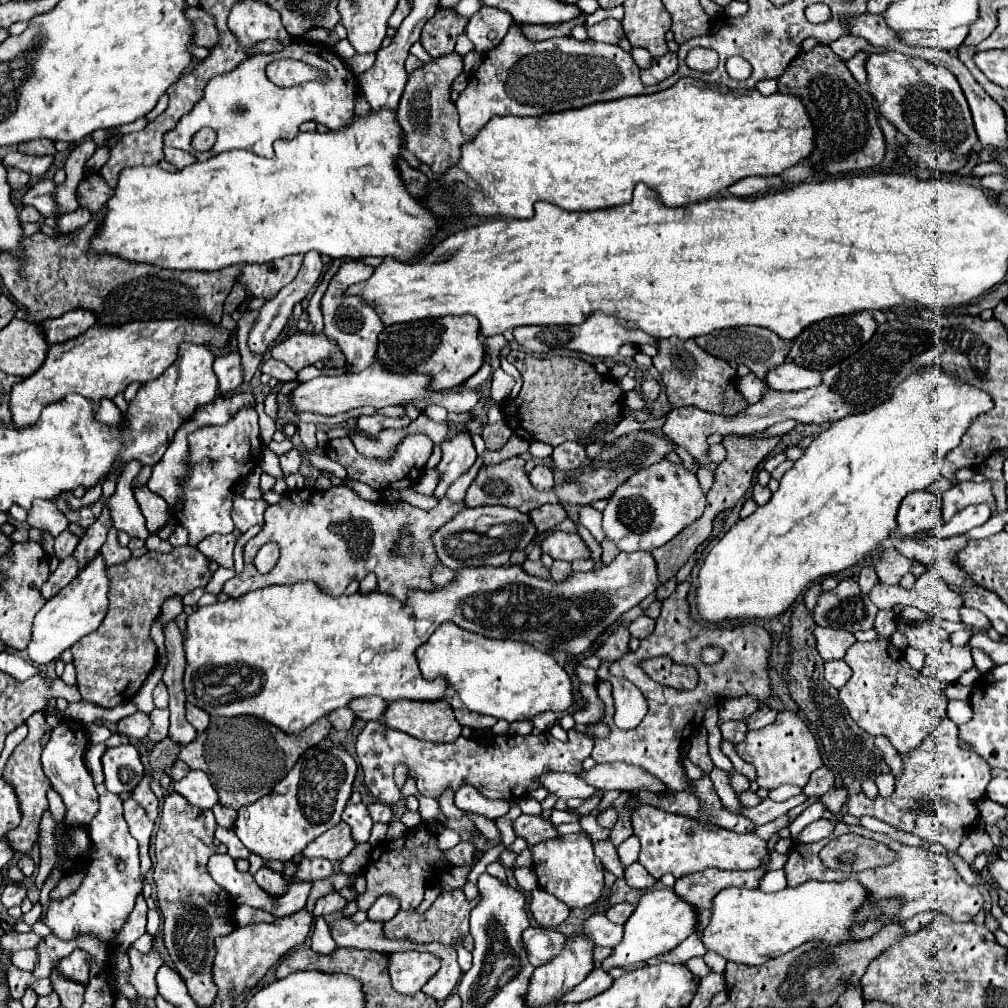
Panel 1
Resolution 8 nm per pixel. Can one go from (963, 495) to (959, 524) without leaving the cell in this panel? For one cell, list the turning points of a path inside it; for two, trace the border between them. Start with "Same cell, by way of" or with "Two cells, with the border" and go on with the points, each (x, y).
Two cells, with the border (943, 522), (948, 522), (958, 511), (970, 505), (986, 504), (993, 511)

